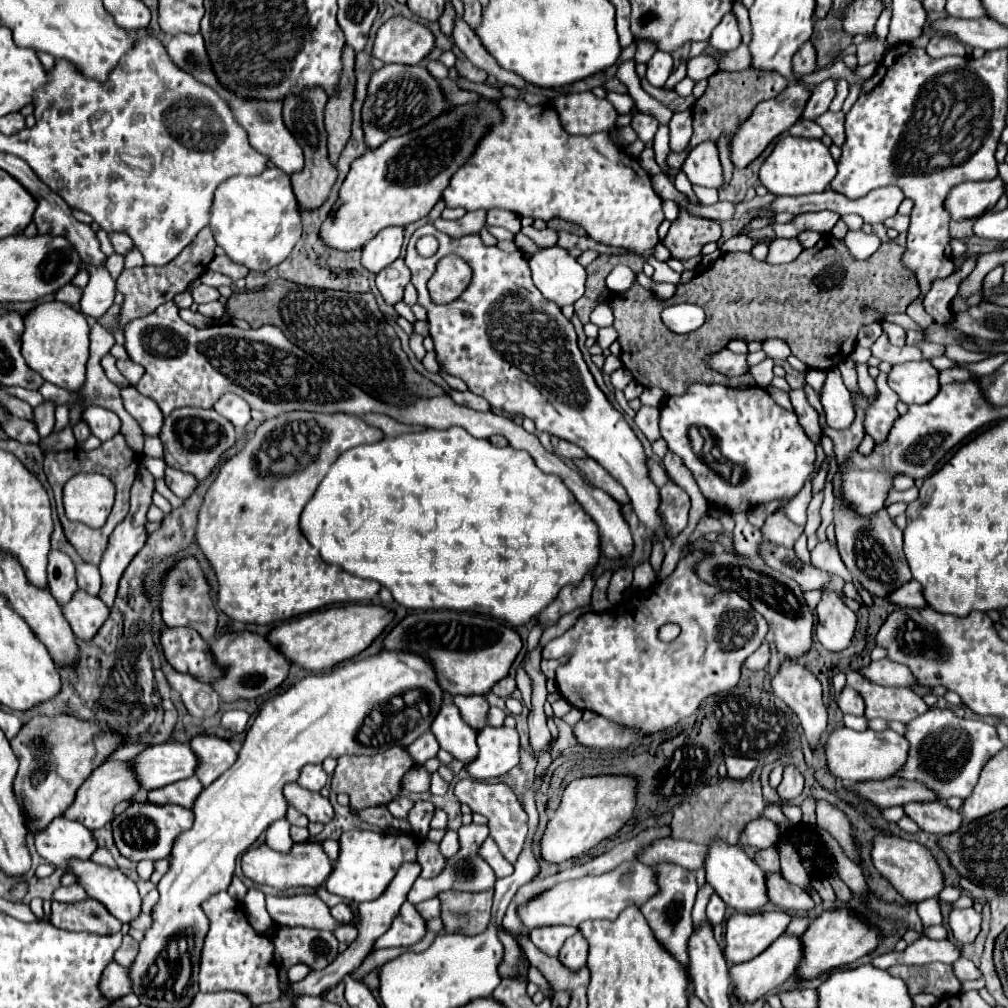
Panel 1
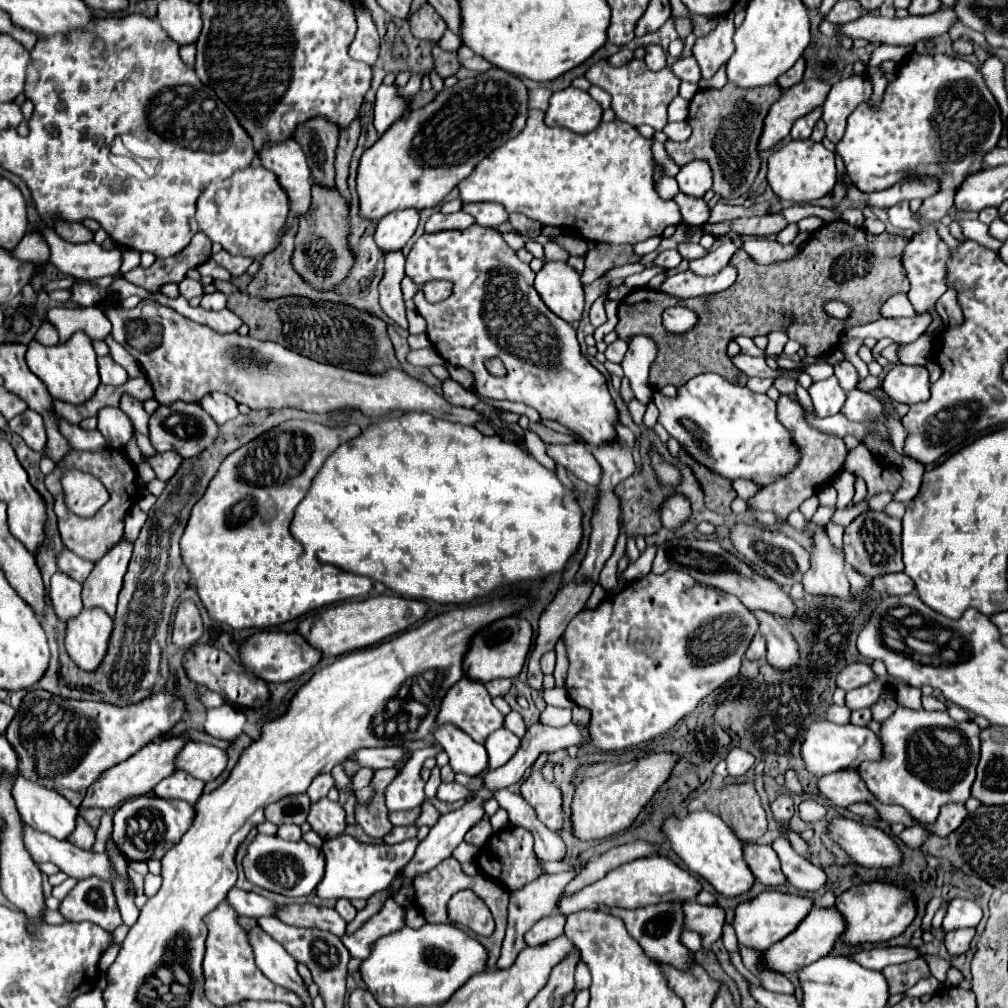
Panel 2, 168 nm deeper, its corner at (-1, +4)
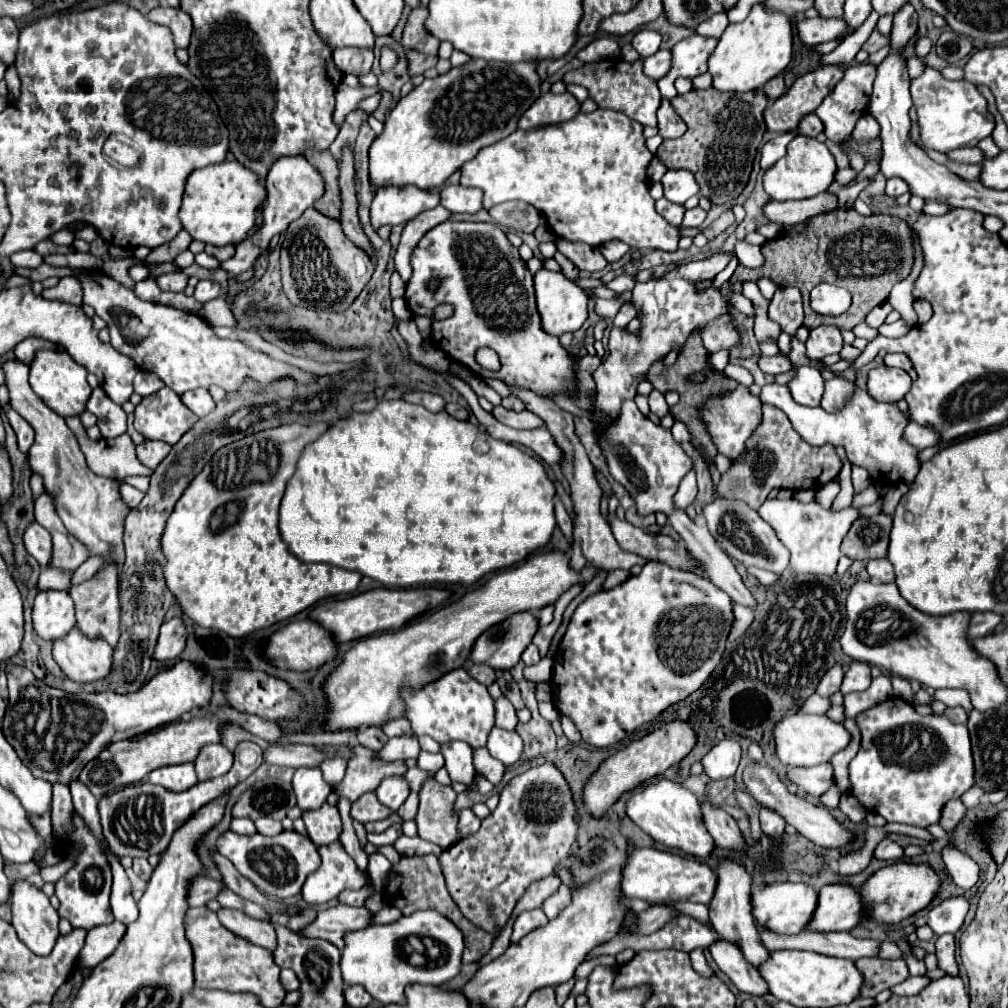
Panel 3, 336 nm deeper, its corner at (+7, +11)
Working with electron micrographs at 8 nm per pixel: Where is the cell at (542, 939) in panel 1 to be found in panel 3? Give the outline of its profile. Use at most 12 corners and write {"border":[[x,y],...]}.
{"border":[[542,909],[522,911],[514,921],[512,941],[546,925]]}

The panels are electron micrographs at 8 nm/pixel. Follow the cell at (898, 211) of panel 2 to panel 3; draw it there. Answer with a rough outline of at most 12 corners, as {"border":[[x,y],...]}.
{"border":[[902,179],[886,181],[886,195],[900,197],[908,191]]}

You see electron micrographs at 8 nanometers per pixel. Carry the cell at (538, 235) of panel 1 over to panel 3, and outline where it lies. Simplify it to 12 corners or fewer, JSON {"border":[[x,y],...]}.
{"border":[[558,237],[558,251],[578,269],[606,267],[598,247]]}

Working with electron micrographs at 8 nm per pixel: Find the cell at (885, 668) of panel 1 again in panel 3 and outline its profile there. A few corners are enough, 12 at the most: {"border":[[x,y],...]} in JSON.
{"border":[[834,665],[818,683],[818,693],[830,697],[844,679],[844,667]]}

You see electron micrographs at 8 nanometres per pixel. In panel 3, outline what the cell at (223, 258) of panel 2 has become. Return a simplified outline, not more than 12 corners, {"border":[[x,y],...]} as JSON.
{"border":[[206,245],[206,253],[220,263],[230,259],[236,251],[234,245],[224,247]]}

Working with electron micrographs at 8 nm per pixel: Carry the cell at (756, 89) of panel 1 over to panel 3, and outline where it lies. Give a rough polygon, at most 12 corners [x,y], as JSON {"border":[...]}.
{"border":[[692,89],[672,107],[688,131],[664,139],[668,169],[732,203],[766,131],[768,97]]}

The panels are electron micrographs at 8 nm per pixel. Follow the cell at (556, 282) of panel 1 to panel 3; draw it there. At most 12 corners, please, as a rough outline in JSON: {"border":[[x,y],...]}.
{"border":[[560,271],[534,275],[542,329],[560,337],[586,321],[588,295]]}

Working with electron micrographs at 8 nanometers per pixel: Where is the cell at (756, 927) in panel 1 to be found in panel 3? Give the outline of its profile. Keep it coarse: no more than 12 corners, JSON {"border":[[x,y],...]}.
{"border":[[804,883],[752,891],[756,925],[796,935],[818,893]]}

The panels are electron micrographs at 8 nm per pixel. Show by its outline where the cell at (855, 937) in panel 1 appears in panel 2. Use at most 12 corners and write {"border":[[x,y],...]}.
{"border":[[884,882],[836,898],[848,944],[886,942],[916,918],[912,892]]}

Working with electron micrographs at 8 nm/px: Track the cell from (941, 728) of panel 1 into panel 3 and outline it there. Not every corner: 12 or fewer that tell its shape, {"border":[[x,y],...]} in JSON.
{"border":[[900,697],[858,713],[850,791],[938,823],[974,785],[966,725]]}

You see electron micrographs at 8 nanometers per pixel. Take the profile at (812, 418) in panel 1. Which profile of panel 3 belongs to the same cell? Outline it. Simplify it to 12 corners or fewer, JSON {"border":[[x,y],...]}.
{"border":[[764,405],[746,453],[718,495],[752,509],[772,489],[816,487],[840,473],[834,445],[814,447]]}

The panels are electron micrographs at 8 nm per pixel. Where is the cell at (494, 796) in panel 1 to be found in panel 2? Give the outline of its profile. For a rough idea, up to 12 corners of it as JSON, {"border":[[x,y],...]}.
{"border":[[458,782],[440,784],[436,792],[442,802],[456,802],[470,796]]}

